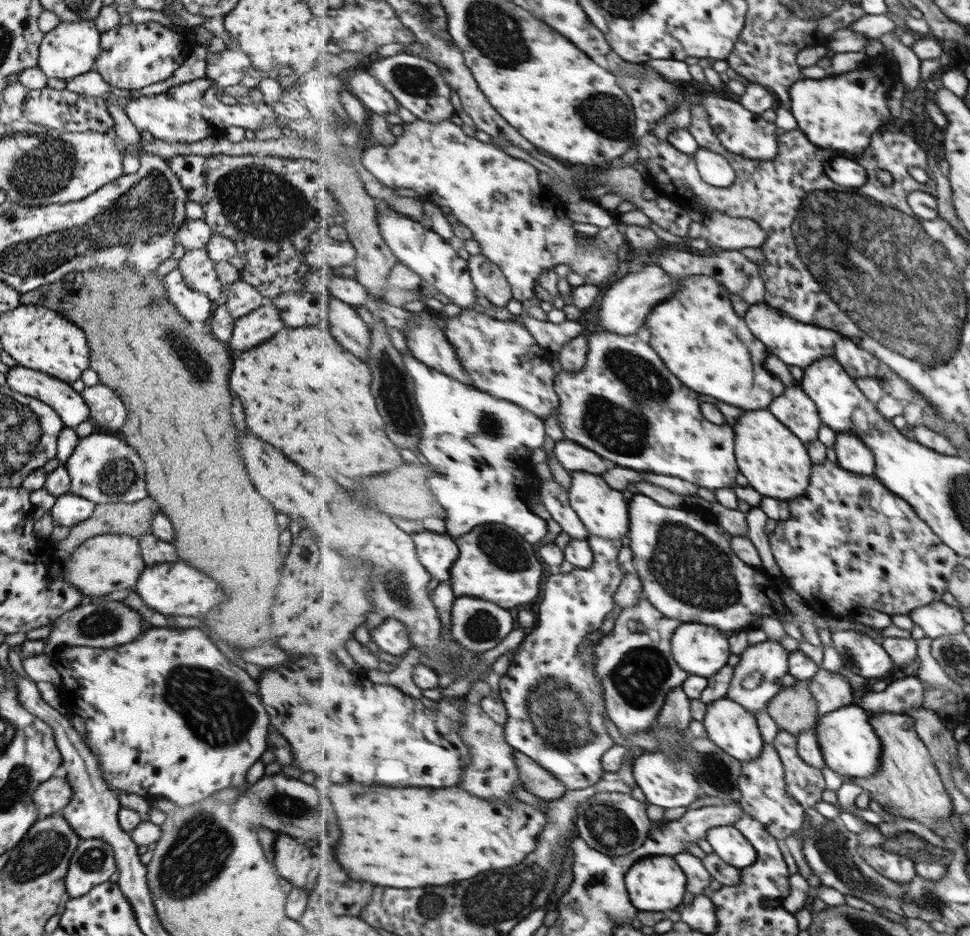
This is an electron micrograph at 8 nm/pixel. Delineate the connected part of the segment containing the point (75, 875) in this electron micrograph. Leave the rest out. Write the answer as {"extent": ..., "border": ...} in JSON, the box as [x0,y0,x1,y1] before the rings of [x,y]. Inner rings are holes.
{"extent":[64,839,116,898],"border":[[[80,839],[71,853],[68,871],[64,876],[68,898],[79,898],[95,885],[108,880],[116,870],[112,846],[102,840]]]}

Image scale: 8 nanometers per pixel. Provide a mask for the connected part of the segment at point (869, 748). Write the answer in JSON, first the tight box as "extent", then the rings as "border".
{"extent":[816,704,883,779],"border":[[[853,704],[819,718],[816,729],[827,767],[844,779],[871,778],[882,768],[883,743],[875,732],[871,717],[872,712]]]}

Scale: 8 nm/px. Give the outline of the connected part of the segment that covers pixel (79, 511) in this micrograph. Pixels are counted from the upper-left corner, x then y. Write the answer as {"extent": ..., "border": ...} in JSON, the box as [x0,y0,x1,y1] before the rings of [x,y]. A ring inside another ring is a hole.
{"extent":[48,493,95,526],"border":[[[70,493],[58,496],[48,511],[55,525],[75,526],[89,518],[95,504]]]}

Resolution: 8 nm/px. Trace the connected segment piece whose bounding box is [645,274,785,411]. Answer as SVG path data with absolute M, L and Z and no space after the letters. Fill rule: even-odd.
M704 274L676 279L681 284L680 291L648 314L645 325L652 332L649 344L689 388L745 410L767 409L785 392L785 384L765 368L769 350L735 312L730 290L715 277Z

